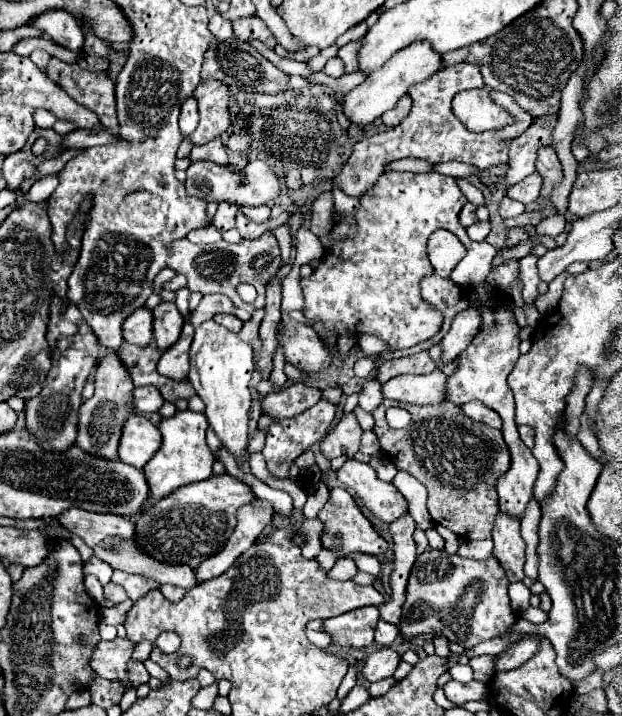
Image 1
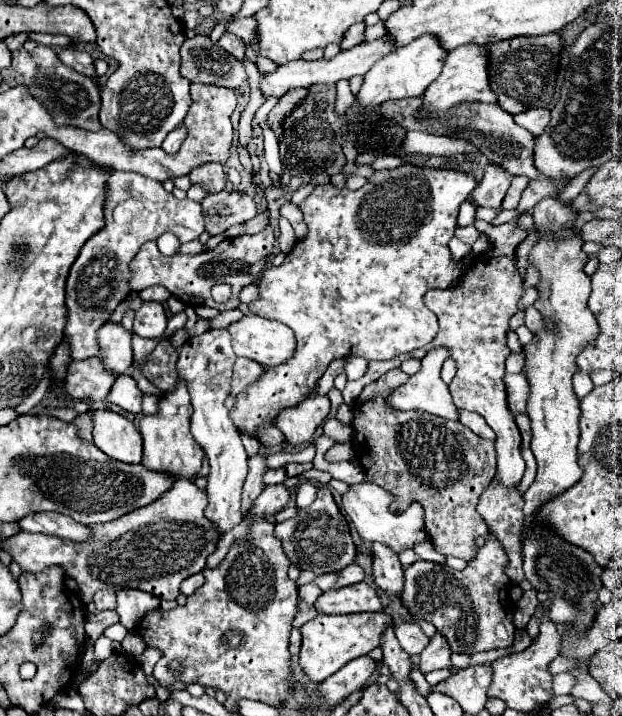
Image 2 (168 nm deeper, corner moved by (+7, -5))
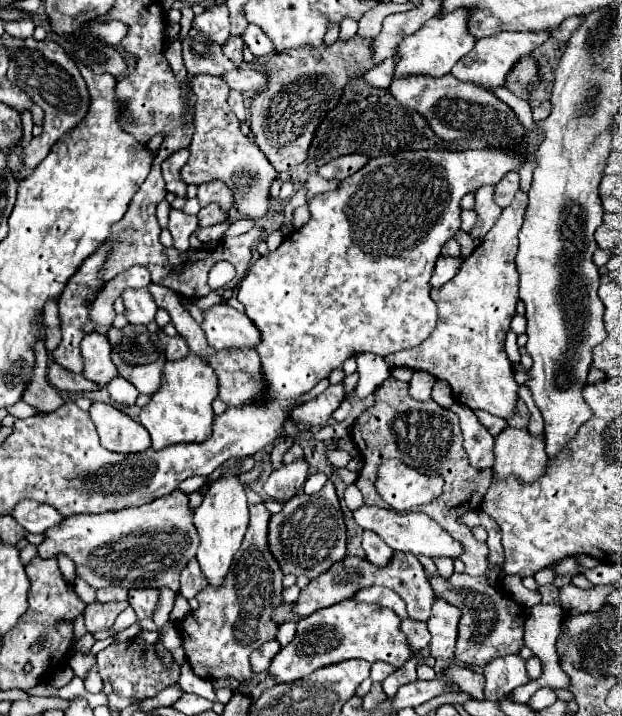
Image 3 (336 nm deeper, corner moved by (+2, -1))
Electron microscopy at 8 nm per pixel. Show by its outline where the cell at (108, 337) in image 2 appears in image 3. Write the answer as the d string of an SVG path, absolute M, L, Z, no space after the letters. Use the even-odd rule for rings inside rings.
M90 333L82 339L82 361L84 361L82 375L98 383L100 387L108 385L114 377L118 377L118 369L110 359L110 343L106 335Z

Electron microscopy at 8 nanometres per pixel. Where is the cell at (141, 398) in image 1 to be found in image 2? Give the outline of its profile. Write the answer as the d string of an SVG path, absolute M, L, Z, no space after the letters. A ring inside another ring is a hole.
M119 375L119 379L115 381L111 393L107 395L107 401L137 415L137 413L141 413L143 393L139 391L139 387L137 387L137 383L131 375Z

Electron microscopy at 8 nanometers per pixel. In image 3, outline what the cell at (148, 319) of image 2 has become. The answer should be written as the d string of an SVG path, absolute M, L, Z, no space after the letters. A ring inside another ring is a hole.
M126 289L122 291L124 301L124 317L134 325L148 325L154 321L154 313L158 311L148 289Z

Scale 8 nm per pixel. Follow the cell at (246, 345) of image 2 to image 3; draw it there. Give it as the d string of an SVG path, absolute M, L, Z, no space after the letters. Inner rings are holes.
M226 301L204 311L204 321L200 323L208 343L216 349L230 347L258 347L260 331L248 319L246 313L232 309Z

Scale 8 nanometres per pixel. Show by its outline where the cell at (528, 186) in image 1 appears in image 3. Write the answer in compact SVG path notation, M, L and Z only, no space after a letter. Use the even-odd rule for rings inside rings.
M510 171L508 175L504 175L496 183L496 187L494 187L494 201L496 201L496 205L500 205L500 207L510 205L510 201L514 199L518 187L520 187L520 181L518 181L518 173L516 171Z

